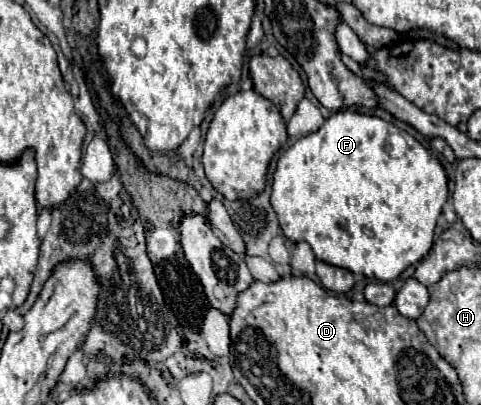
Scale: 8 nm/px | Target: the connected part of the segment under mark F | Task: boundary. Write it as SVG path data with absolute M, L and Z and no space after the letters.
M351 110L335 112L317 132L299 138L283 152L277 162L271 194L281 230L291 242L305 240L319 260L381 282L395 280L407 266L419 262L431 250L437 218L449 196L443 164L411 134L405 132L404 139L401 133L391 134L391 130L393 124L379 116Z

